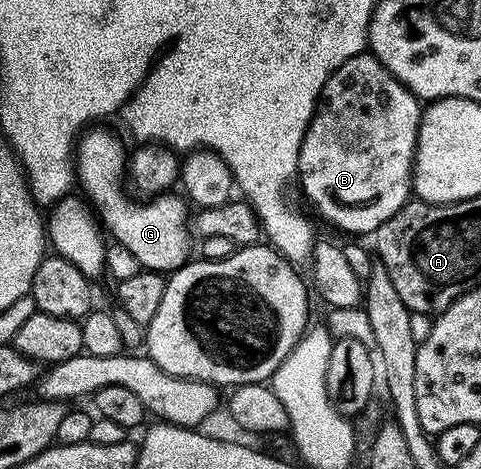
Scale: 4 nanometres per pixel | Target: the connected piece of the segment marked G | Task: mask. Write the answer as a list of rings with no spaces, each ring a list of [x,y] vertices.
[[[90,127],[81,134],[74,155],[76,181],[92,202],[93,212],[100,218],[105,232],[110,232],[115,242],[124,244],[136,255],[143,270],[166,275],[179,269],[192,257],[192,229],[188,224],[188,213],[186,217],[187,202],[174,191],[160,193],[146,200],[126,197],[122,181],[124,185],[128,177],[128,149],[122,146],[116,134],[105,133],[98,128],[102,127]]]

